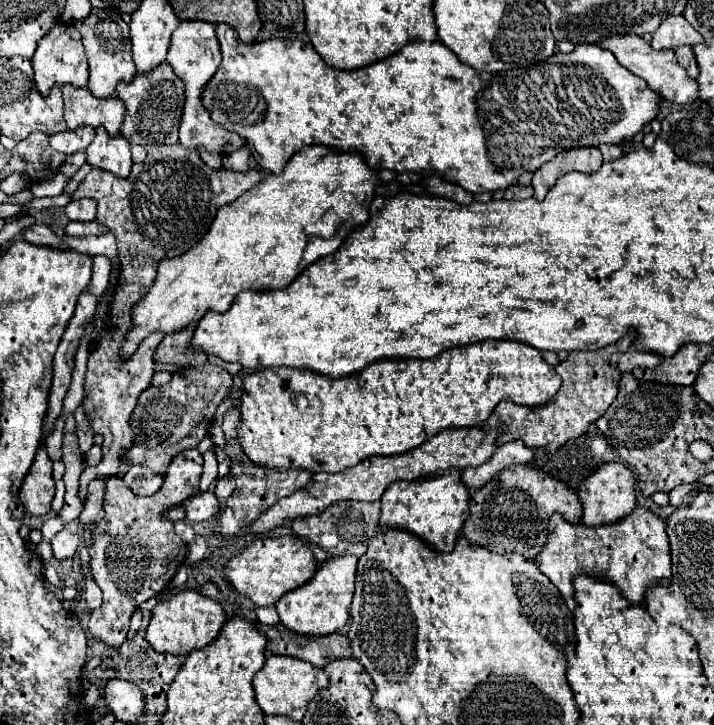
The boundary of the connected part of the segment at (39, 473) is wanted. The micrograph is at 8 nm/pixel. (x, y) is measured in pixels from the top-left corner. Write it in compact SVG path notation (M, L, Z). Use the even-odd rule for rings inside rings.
M41 446L35 454L35 460L25 476L25 482L19 488L19 500L31 514L47 514L49 504L55 494L55 480L51 476L53 462L47 456L45 446Z

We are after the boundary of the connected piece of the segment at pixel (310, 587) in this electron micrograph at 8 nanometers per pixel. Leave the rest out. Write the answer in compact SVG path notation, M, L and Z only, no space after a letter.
M331 556L325 562L321 562L307 584L279 598L275 608L279 612L281 622L293 632L311 634L311 636L319 636L319 634L325 636L341 630L349 620L355 570L357 570L357 556Z

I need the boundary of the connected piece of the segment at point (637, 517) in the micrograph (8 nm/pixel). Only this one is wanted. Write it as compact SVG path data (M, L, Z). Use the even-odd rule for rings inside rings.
M639 504L619 522L601 526L587 526L583 522L571 524L561 514L553 514L549 520L545 548L537 556L537 566L559 588L565 604L571 610L575 608L571 586L571 578L575 574L589 574L609 580L629 602L639 604L643 602L643 594L649 586L671 580L671 552L665 520Z

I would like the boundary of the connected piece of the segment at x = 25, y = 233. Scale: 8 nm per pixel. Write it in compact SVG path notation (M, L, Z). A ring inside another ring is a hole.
M33 224L25 230L21 230L21 236L23 240L27 242L33 242L33 244L39 244L39 246L53 246L53 248L67 248L53 232L49 226L45 224Z

